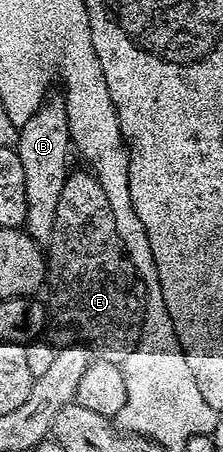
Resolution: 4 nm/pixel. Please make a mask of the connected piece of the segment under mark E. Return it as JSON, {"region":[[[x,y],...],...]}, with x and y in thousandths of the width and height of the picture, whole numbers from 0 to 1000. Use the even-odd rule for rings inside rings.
{"region":[[[395,376],[341,378],[296,394],[283,427],[265,427],[247,498],[229,507],[229,533],[211,540],[211,679],[229,690],[229,732],[238,723],[229,750],[256,768],[377,763],[448,792],[538,808],[632,759],[650,708],[650,635],[516,507],[507,465],[480,445],[480,427],[462,427],[453,403],[430,385]]]}

